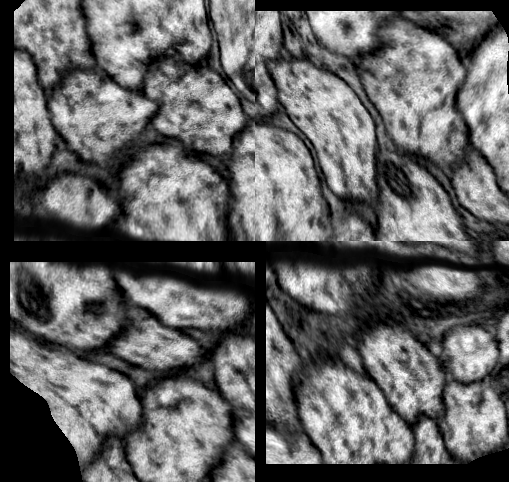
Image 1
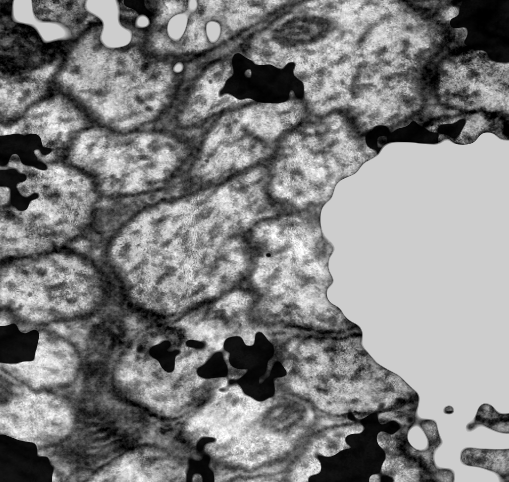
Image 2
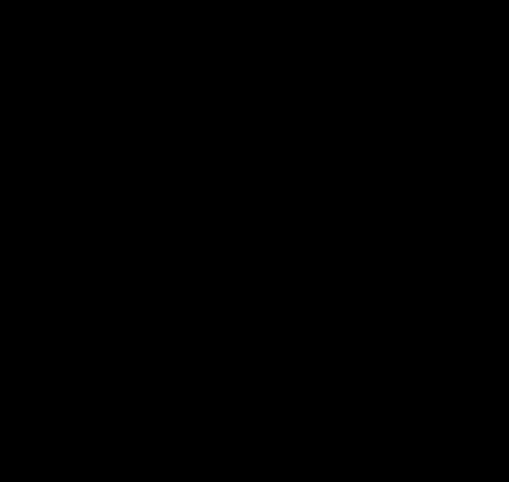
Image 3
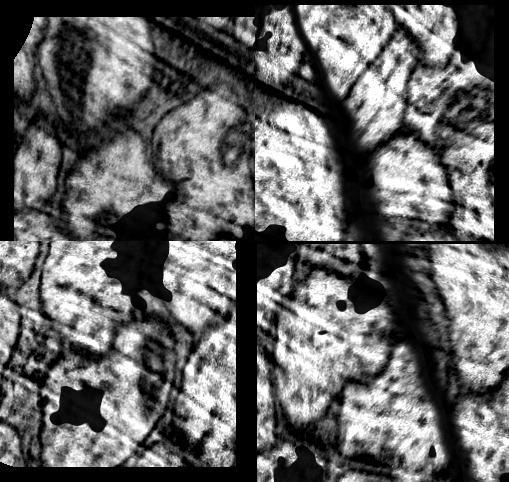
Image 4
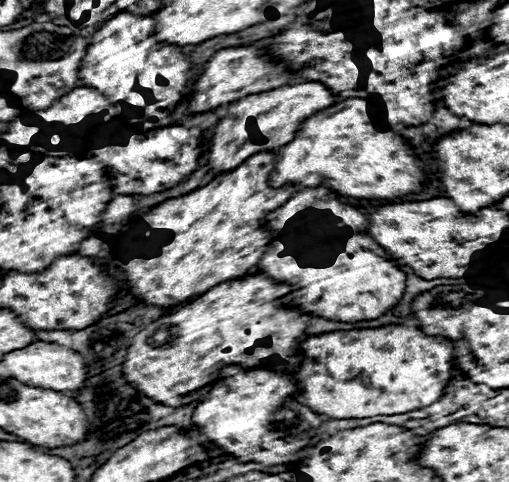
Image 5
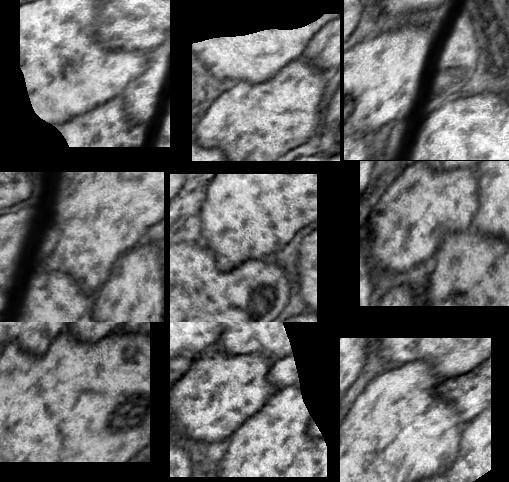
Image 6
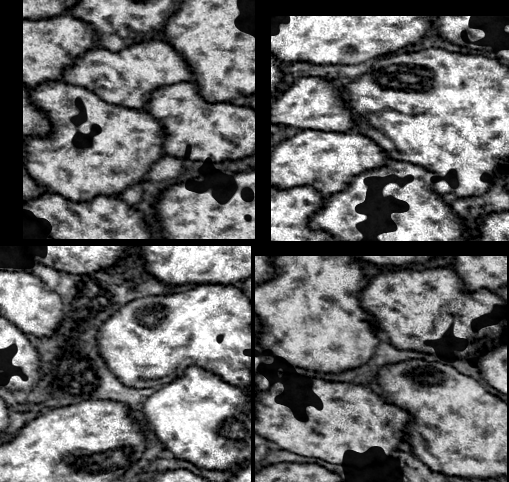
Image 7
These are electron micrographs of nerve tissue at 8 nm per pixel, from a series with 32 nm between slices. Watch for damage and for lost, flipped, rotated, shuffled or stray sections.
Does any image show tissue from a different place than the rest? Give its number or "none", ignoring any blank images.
none

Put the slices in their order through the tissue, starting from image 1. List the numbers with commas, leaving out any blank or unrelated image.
1, 6, 2, 4, 5, 7

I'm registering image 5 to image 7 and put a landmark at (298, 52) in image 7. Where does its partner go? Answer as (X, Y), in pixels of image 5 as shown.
(204, 30)

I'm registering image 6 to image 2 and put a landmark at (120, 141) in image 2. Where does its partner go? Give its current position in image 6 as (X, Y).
(435, 231)

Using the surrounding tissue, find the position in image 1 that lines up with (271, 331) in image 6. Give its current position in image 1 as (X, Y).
(461, 414)

